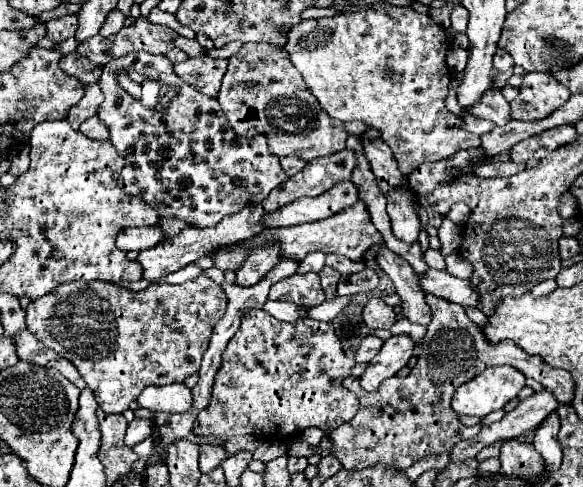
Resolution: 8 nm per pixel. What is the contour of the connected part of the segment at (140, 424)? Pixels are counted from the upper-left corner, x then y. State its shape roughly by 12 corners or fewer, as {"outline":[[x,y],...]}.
{"outline":[[150,419],[128,423],[126,445],[134,447],[152,435]]}

